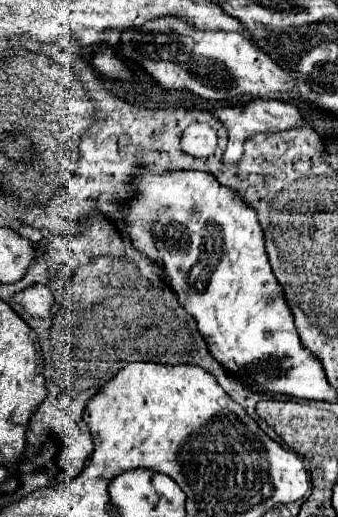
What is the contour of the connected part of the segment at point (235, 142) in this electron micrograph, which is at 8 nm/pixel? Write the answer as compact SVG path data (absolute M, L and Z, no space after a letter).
M252 100L248 104L236 104L236 106L220 106L220 108L212 108L210 114L214 114L214 118L218 118L226 130L228 130L228 146L224 152L224 164L226 166L234 166L240 162L242 154L244 154L244 142L258 132L280 132L280 130L288 130L300 124L302 116L296 110L296 106L286 104L286 102L278 102L278 100Z

